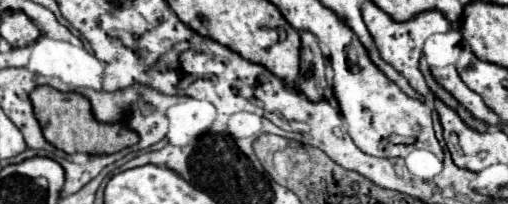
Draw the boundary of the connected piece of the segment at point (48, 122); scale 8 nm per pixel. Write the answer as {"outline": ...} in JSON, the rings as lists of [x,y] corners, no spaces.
{"outline":[[[37,86],[31,92],[31,102],[37,120],[43,126],[43,136],[47,142],[51,142],[55,148],[75,154],[75,152],[85,152],[85,154],[115,154],[127,146],[133,146],[139,142],[137,132],[129,130],[123,122],[115,124],[103,124],[93,118],[91,104],[83,94],[77,92],[59,92],[51,86]]]}

